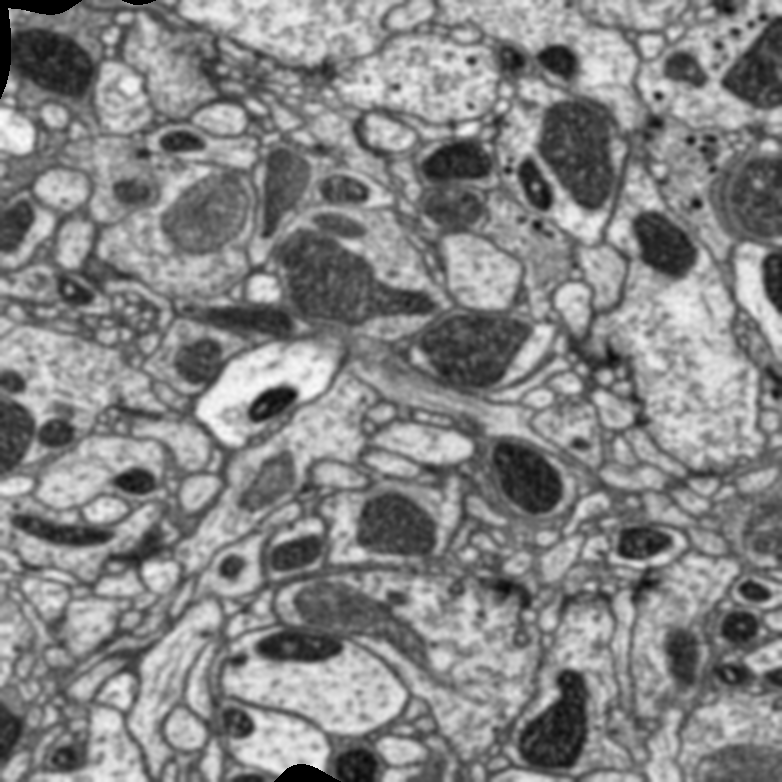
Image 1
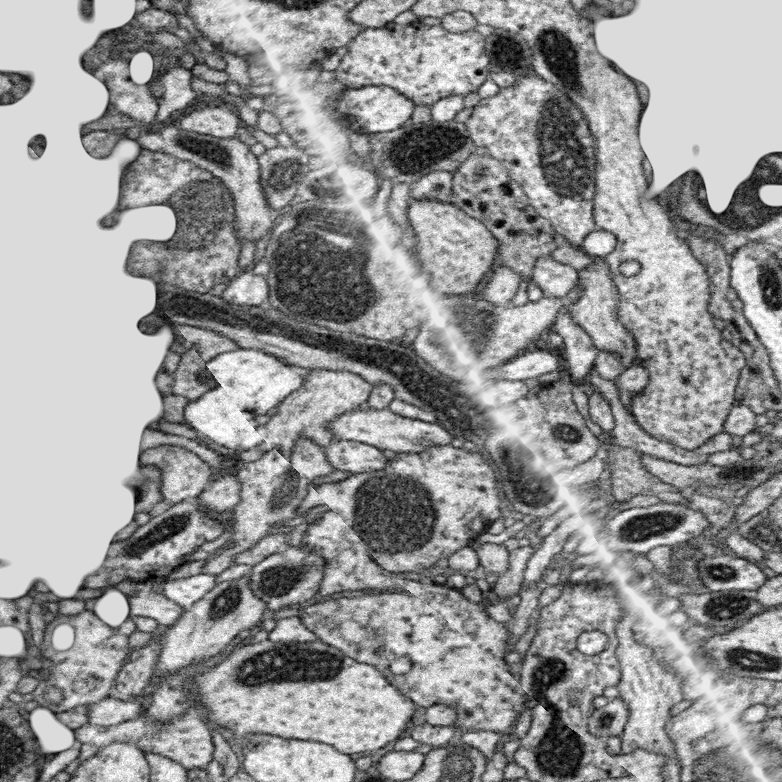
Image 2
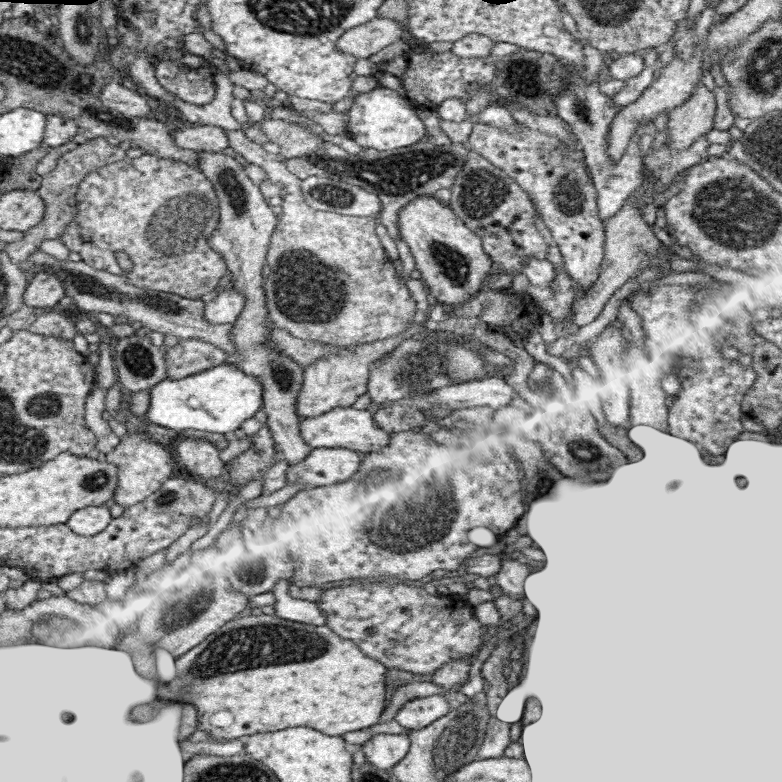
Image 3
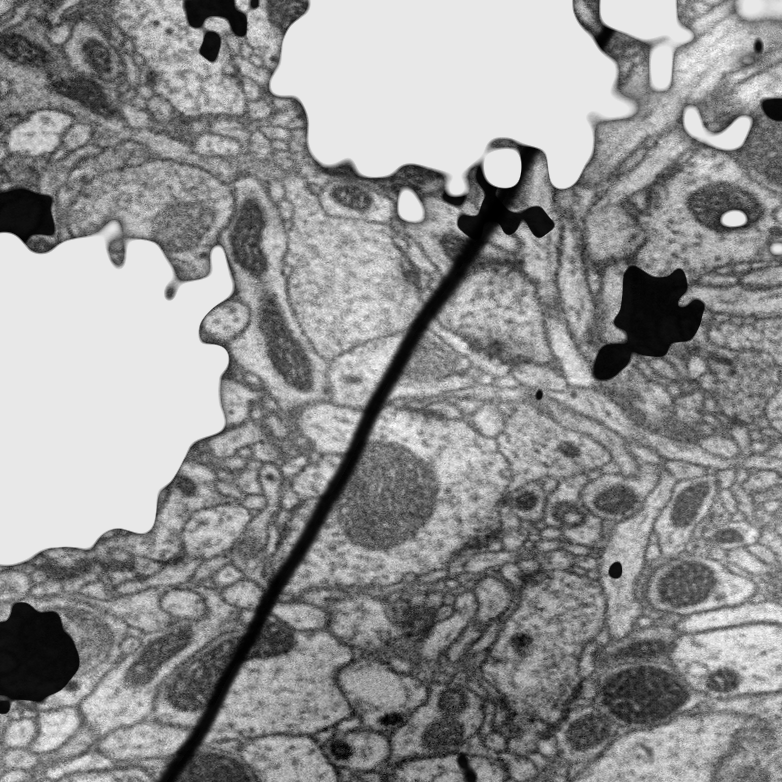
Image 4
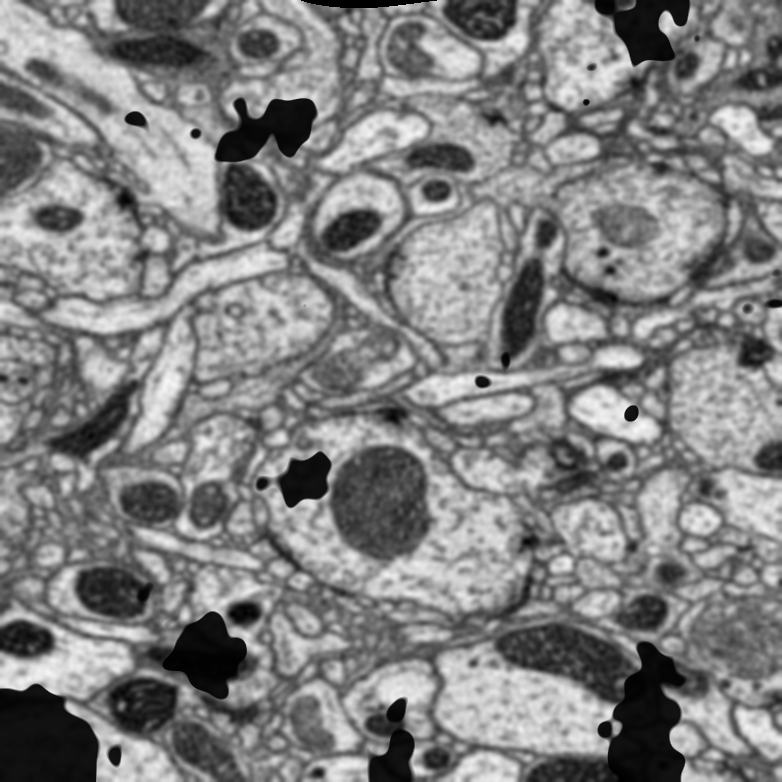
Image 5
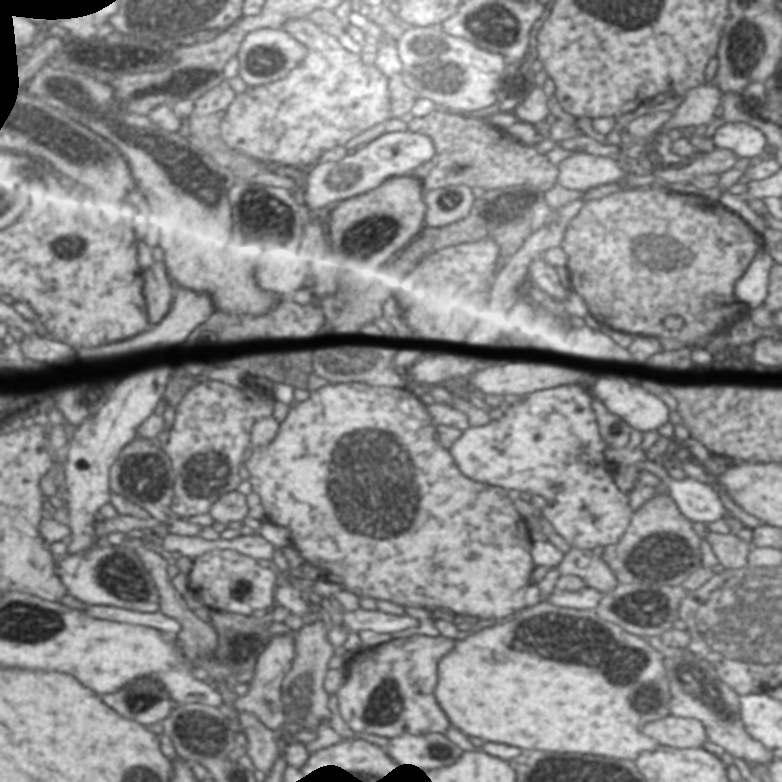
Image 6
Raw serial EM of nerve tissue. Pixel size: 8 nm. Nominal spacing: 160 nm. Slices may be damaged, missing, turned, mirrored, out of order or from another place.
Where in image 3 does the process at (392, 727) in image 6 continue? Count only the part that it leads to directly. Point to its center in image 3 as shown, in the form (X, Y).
(416, 714)

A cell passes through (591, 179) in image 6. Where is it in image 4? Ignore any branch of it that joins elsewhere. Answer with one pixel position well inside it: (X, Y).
(210, 145)

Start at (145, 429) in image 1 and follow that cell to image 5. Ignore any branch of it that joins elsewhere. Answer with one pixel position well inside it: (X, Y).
(660, 501)

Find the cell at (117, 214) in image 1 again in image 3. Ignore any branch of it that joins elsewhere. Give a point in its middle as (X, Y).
(57, 190)

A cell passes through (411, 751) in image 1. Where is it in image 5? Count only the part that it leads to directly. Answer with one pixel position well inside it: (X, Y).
(426, 760)

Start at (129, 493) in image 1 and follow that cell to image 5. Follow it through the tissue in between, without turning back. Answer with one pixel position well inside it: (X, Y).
(768, 506)

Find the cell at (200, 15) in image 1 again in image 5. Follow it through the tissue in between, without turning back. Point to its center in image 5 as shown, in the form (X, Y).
(494, 14)

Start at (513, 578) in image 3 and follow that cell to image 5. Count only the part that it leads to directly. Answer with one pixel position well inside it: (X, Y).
(293, 652)

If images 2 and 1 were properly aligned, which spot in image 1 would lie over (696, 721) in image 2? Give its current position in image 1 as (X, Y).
(699, 724)

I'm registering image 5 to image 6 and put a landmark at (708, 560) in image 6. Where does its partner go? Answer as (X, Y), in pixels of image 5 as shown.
(716, 576)

